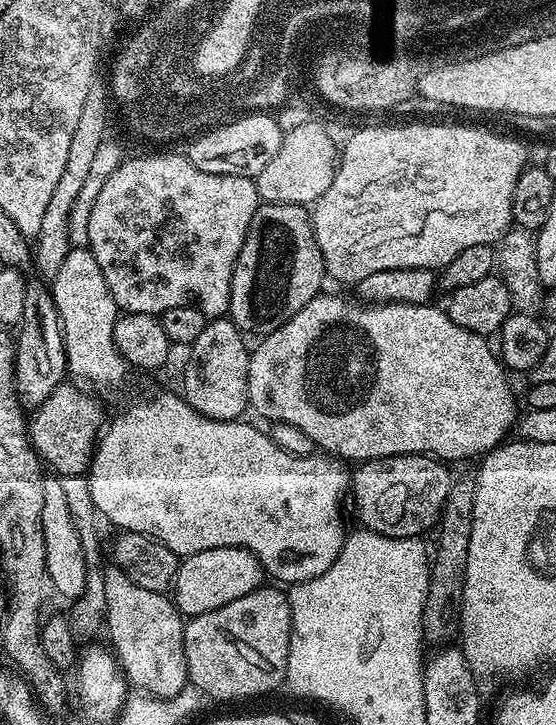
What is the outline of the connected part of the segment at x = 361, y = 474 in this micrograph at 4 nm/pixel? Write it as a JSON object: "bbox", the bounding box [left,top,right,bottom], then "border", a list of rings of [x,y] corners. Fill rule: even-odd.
{"bbox":[350,454,454,538],"border":[[[402,454],[365,460],[357,468],[360,469],[350,476],[350,500],[352,496],[356,503],[356,516],[367,531],[386,534],[390,538],[420,538],[425,535],[423,532],[431,533],[439,525],[446,494],[450,494],[454,483],[454,476],[448,473],[449,465],[445,461],[422,454]]]}

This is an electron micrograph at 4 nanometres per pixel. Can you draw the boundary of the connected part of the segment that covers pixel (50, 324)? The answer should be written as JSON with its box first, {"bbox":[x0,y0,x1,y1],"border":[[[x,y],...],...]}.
{"bbox":[15,282,69,410],"border":[[[29,282],[26,286],[24,317],[15,333],[16,342],[16,397],[25,409],[35,410],[58,385],[65,383],[69,375],[64,349],[64,331],[56,303],[49,285],[44,282]]]}

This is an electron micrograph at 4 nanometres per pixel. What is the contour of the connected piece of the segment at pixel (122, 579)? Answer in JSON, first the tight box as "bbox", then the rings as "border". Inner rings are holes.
{"bbox":[104,566,189,700],"border":[[[112,566],[104,572],[105,582],[105,610],[104,620],[106,621],[106,630],[108,626],[108,640],[111,651],[114,653],[121,669],[126,677],[129,685],[137,684],[141,693],[147,694],[149,697],[156,697],[159,700],[170,699],[172,696],[178,695],[186,685],[189,683],[188,667],[186,666],[186,654],[184,653],[184,625],[186,623],[185,617],[181,616],[180,611],[177,610],[175,603],[165,593],[155,592],[154,590],[142,590],[133,580],[126,578],[126,574],[122,574],[120,569]]]}

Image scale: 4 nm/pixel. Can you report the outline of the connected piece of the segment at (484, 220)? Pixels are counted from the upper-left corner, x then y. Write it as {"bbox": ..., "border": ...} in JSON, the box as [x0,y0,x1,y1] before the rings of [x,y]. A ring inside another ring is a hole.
{"bbox":[310,122,529,286],"border":[[[432,122],[426,124],[380,124],[377,128],[360,128],[345,144],[342,144],[342,151],[338,156],[336,173],[334,174],[334,182],[330,182],[326,194],[322,194],[322,198],[318,198],[316,203],[311,205],[310,215],[312,218],[312,229],[314,230],[314,238],[318,242],[318,250],[322,250],[322,262],[324,263],[324,271],[329,277],[332,276],[336,280],[341,280],[342,283],[348,286],[355,286],[362,278],[367,278],[368,275],[374,274],[378,270],[406,270],[407,268],[431,268],[433,270],[443,270],[456,256],[460,255],[462,250],[469,249],[470,246],[482,246],[483,244],[495,245],[501,236],[508,229],[513,227],[512,222],[512,194],[514,186],[518,178],[524,173],[526,165],[529,163],[528,156],[524,153],[524,148],[516,140],[511,140],[508,134],[500,135],[498,133],[487,133],[485,131],[464,131],[459,128],[437,128]]]}

